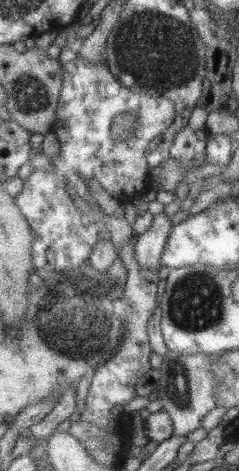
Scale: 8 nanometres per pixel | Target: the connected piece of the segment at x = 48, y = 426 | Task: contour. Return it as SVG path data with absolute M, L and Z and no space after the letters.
M76 384L70 386L70 389L66 390L52 407L50 413L42 421L29 428L33 439L47 440L49 435L67 424L71 415L75 412L75 388Z

